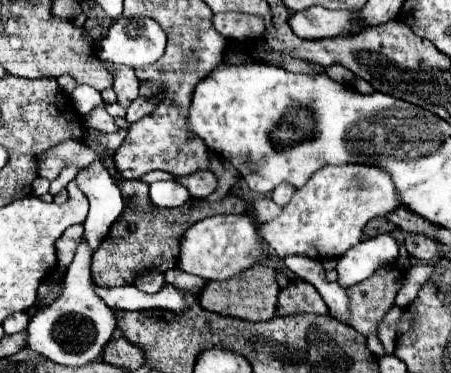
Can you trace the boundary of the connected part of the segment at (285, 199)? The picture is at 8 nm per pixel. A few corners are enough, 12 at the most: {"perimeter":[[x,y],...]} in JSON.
{"perimeter":[[290,184],[272,190],[272,200],[286,206],[296,190]]}

